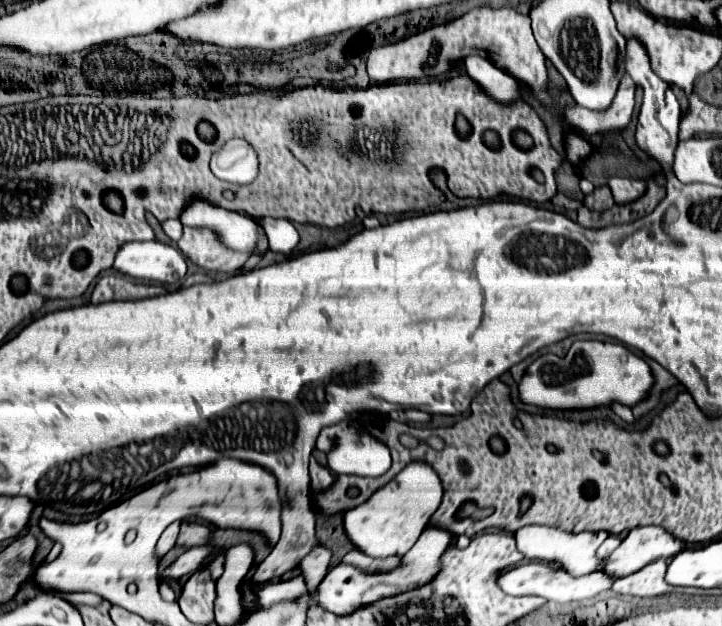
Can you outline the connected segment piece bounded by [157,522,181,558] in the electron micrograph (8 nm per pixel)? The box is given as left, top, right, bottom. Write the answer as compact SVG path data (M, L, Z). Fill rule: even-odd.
M173 522L171 526L167 526L167 530L161 534L159 542L157 542L157 556L161 558L163 554L167 554L173 546L175 546L175 540L177 540L177 534L180 531L181 522Z

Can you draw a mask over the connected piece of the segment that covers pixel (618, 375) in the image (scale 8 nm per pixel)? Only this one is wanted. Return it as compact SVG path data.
M577 340L565 356L543 354L531 362L519 382L519 398L523 404L531 404L543 410L589 410L611 406L619 402L623 406L637 406L647 398L655 384L655 376L645 358L633 354L619 342Z

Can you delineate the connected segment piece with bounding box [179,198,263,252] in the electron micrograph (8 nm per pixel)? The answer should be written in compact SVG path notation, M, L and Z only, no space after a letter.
M197 198L195 202L191 200L185 206L185 212L181 214L179 220L185 226L215 228L229 248L235 248L241 252L255 250L257 234L263 232L263 228L257 222L253 222L249 216L239 214L235 210L221 208L201 198Z

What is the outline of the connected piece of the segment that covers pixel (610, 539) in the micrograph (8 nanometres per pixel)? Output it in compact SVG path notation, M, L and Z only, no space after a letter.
M610 534L597 550L598 557L608 556L619 544L621 540L617 535Z

